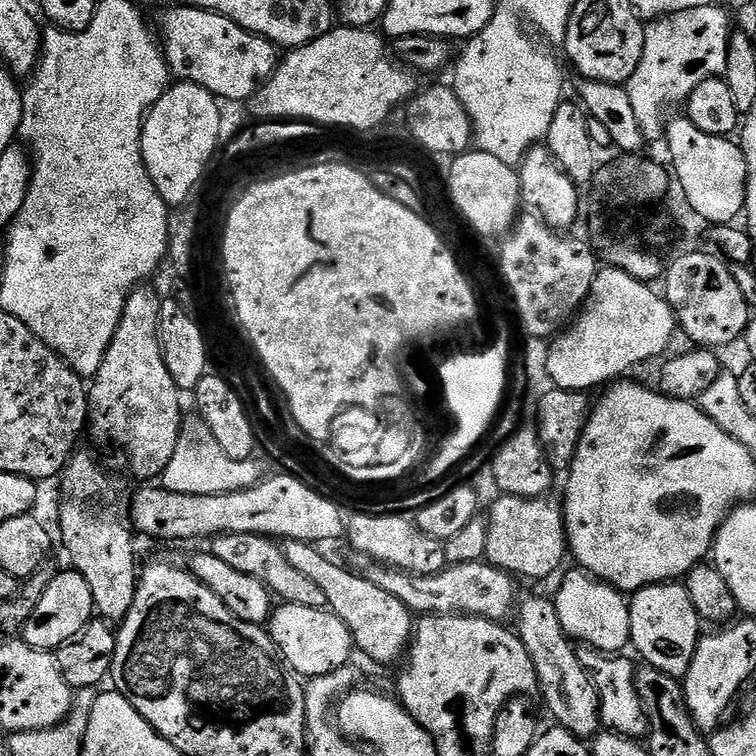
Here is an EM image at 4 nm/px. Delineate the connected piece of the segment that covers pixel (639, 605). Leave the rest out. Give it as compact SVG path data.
M680 582L651 584L631 593L628 609L631 647L636 648L637 654L644 659L641 661L649 668L657 668L662 670L662 674L677 678L688 673L690 662L694 662L694 654L698 650L702 621L694 610L694 602L690 602L687 587Z

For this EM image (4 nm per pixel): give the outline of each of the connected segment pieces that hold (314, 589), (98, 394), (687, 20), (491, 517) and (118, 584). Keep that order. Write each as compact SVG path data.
M225 532L211 541L210 551L221 562L227 562L232 569L240 571L241 574L250 574L254 578L258 578L281 601L298 606L328 608L326 590L322 590L317 583L306 578L306 574L302 574L297 567L292 566L289 559L286 558L283 547L275 539L258 534Z
M142 282L126 298L114 338L88 388L88 423L96 440L109 440L124 451L128 468L140 482L163 477L174 450L180 447L182 393L170 378L160 345L162 296Z
M702 6L657 17L645 27L642 59L624 85L645 141L661 141L667 131L668 112L678 104L685 105L703 81L723 75L732 33L729 16L727 9Z
M497 495L492 509L486 512L488 521L488 541L486 542L486 560L495 568L503 572L512 573L513 577L525 576L528 580L544 580L559 573L565 567L564 556L569 555L568 531L564 525L564 510L559 499L553 498L525 498L522 496Z
M77 450L68 459L60 484L60 536L64 539L64 548L68 551L71 567L82 578L86 578L86 586L90 586L92 607L95 615L101 620L119 622L130 614L130 606L134 606L134 594L138 587L138 567L136 568L136 548L132 545L134 529L129 516L130 488L120 476L111 476L88 452Z

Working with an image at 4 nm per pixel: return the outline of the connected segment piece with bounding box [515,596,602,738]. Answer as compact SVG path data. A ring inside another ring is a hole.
M528 596L521 604L519 601L515 620L520 641L526 646L536 667L540 679L539 687L544 688L544 704L556 719L553 721L559 727L570 730L575 736L595 737L602 728L600 692L592 680L591 672L586 666L582 666L582 662L578 662L577 645L566 634L566 630L562 630L555 603L549 597L547 600L544 596Z

